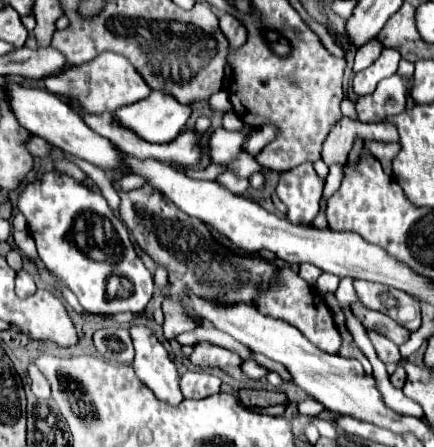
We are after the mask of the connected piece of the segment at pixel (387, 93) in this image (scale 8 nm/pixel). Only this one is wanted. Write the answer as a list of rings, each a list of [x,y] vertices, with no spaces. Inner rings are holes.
[[[395,73],[389,79],[383,79],[377,85],[375,93],[359,97],[355,101],[355,111],[359,121],[379,123],[385,121],[387,115],[397,115],[405,111],[407,95],[411,93],[411,87],[413,87],[413,79],[401,77],[399,73]]]

